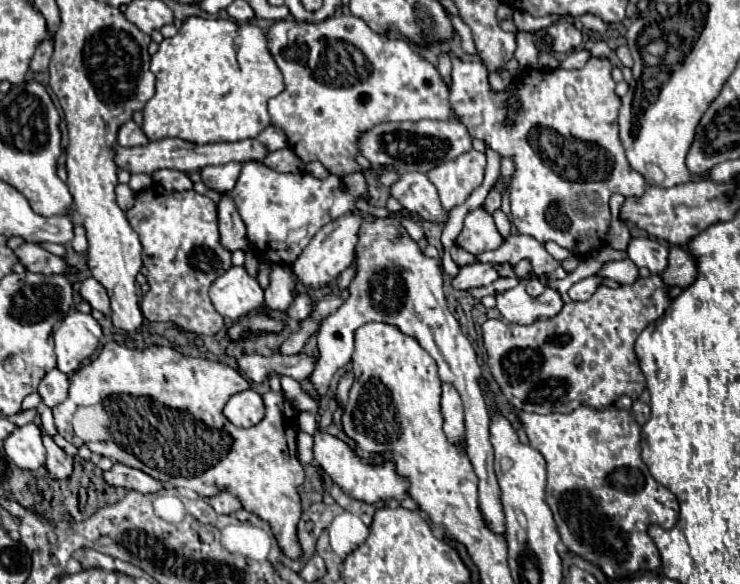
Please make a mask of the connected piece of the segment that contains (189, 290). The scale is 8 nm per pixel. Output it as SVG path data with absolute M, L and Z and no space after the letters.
M147 188L137 194L127 220L139 234L143 264L147 268L149 292L141 302L143 316L149 322L173 322L183 332L199 336L215 336L225 330L223 316L207 296L211 282L231 268L231 252L219 240L215 202L195 190L169 192Z

